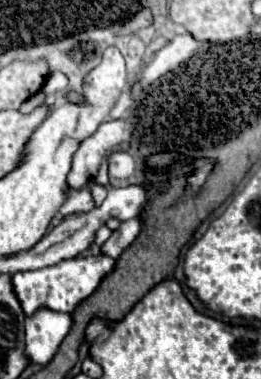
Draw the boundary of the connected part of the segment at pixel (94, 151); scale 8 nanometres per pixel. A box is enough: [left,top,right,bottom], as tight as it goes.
[67,118,131,190]

